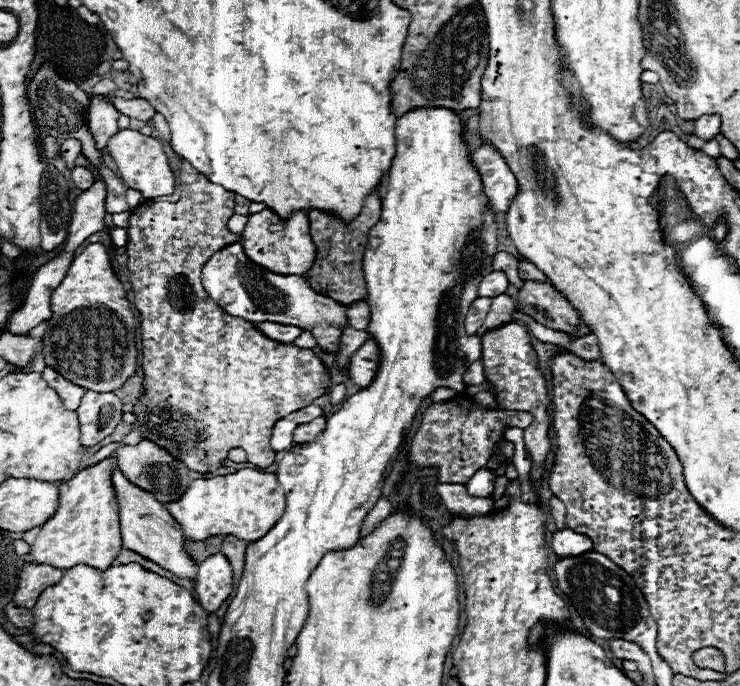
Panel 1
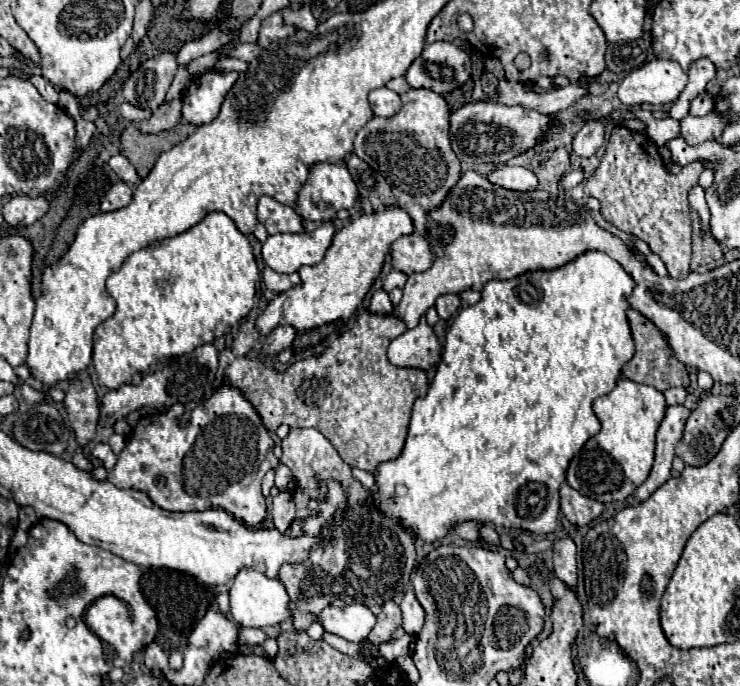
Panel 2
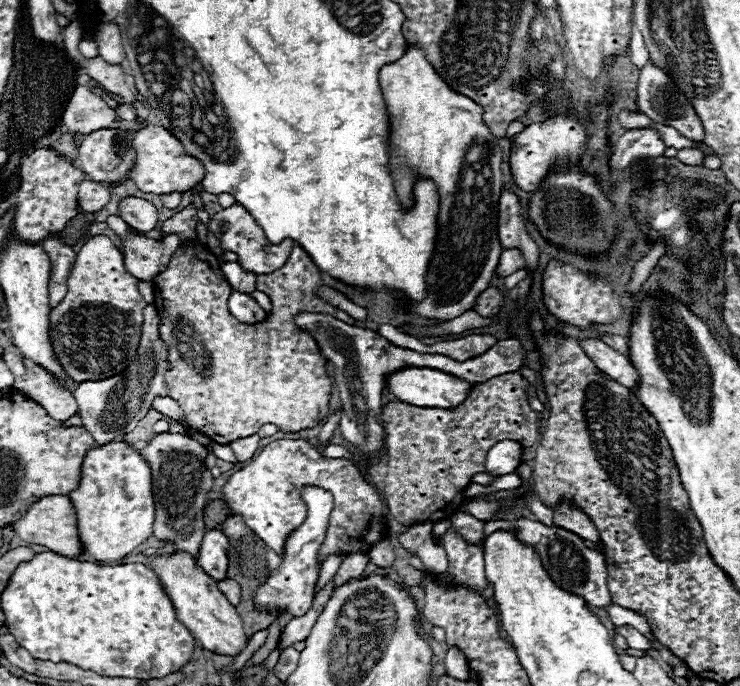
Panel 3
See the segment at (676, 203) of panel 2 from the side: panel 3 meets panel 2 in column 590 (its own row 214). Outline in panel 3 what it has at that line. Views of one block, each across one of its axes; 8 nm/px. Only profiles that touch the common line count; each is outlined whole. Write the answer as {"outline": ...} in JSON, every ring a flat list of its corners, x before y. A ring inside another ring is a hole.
{"outline":[[188,204,184,210,180,210,160,226,160,240,166,238,168,234,176,234,182,240,180,248,172,254,168,268,152,278,154,306,160,316,160,334,168,346,168,364,170,364,170,370,166,372,168,396,178,402,178,406,184,412,184,422,192,430,208,436,212,442,218,444,230,444,238,438,252,436,268,422,276,424,280,430,292,430,292,432,298,432,302,428,314,428,328,414,332,380,326,374,324,368,326,360,322,358,318,344,308,332,296,330,292,326,292,314,300,310,308,310,308,312,326,310,328,314,346,320,350,324,356,324,356,320,344,310,332,308,326,300,322,300,316,294,320,286,328,286,328,284,322,282,322,274,314,264,314,260,308,256,308,252,296,244,284,268,272,274,257,276,256,289,263,291,271,299,274,314,270,314,262,324,238,322,226,308,232,290,222,276,220,264,214,264,214,260,218,258,206,246,196,244,196,224,198,224,196,208,194,204]]}

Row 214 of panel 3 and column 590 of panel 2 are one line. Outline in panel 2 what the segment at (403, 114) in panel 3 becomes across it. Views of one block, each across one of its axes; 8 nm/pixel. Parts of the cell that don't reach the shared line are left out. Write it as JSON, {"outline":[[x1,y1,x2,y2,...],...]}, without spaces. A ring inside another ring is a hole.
{"outline":[[620,378,612,392,594,400,594,412,602,422,602,430,584,444,578,456,572,458,566,482,582,496,604,504,626,500,650,474,656,430,666,414,664,394,648,384]]}

